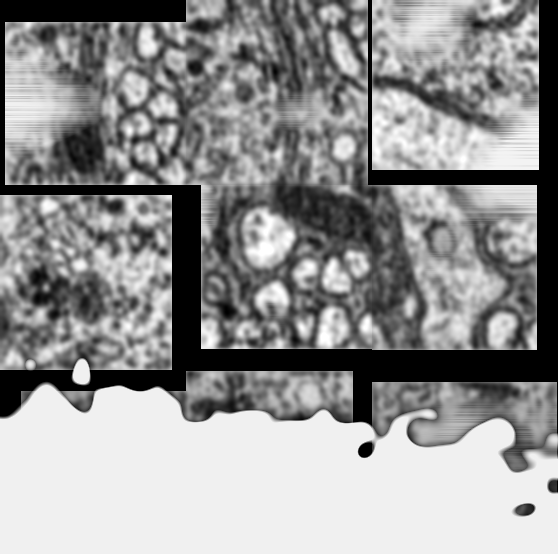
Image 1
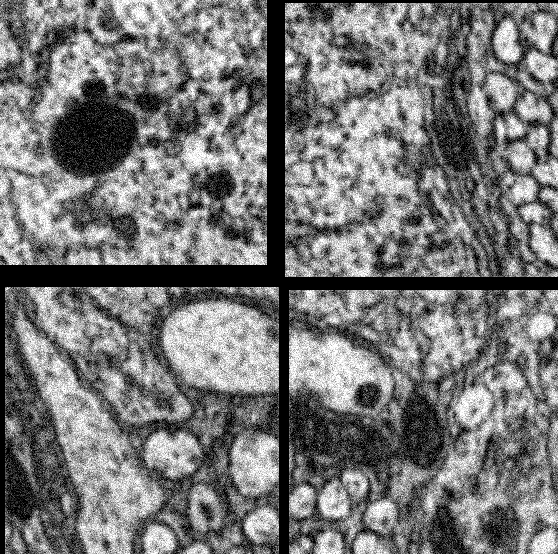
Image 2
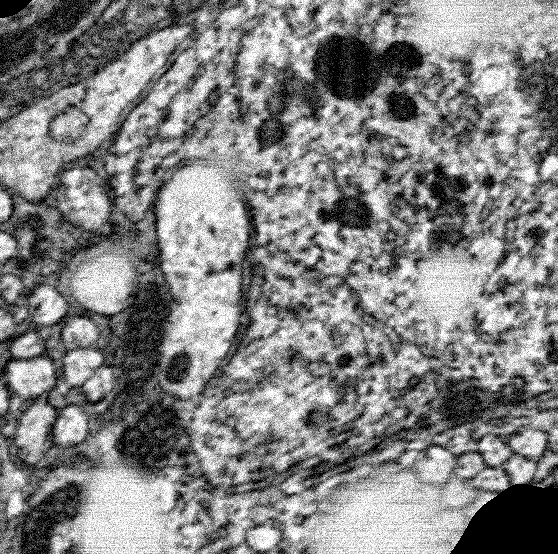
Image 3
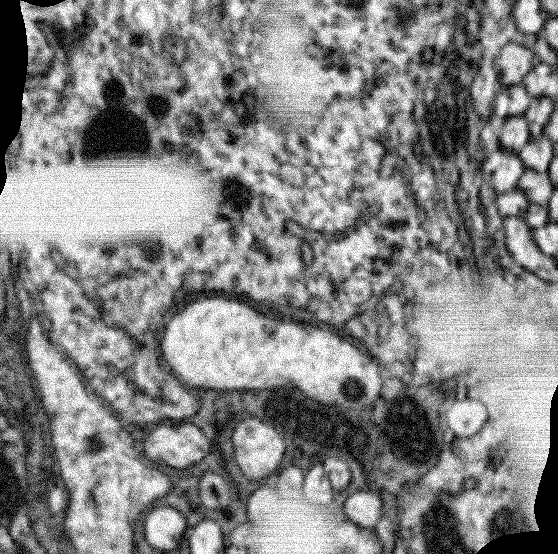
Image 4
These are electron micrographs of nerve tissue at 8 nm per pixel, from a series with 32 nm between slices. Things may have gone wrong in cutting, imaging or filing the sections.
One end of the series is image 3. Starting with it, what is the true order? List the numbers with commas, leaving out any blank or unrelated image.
3, 1, 4, 2

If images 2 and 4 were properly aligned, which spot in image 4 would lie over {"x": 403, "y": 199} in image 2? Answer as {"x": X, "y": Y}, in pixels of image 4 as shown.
{"x": 392, "y": 201}

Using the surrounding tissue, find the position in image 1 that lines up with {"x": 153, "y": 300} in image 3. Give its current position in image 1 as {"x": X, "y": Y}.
{"x": 294, "y": 192}

